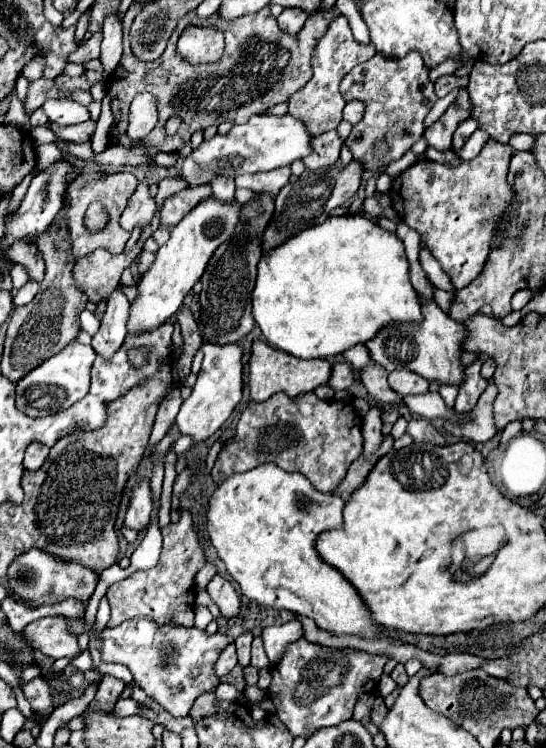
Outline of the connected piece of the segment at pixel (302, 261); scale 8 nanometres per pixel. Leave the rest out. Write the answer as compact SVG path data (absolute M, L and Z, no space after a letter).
M353 214L331 216L261 258L253 290L253 318L271 346L297 358L317 359L337 356L357 344L365 344L385 326L419 324L423 314L419 296L409 280L409 260L401 238L365 216Z

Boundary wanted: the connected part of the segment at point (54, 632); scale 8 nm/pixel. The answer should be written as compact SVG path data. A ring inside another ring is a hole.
M63 614L41 618L29 624L23 632L31 640L31 646L45 656L73 658L79 654L77 636L67 632L67 616Z

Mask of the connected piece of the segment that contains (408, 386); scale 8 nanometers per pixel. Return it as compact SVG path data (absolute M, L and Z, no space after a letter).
M405 368L401 370L393 370L389 374L389 386L401 394L401 396L409 396L409 394L425 394L429 390L429 382L423 380L419 374L413 374Z

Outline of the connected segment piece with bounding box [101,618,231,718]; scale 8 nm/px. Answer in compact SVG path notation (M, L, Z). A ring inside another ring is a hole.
M133 618L123 622L123 626L117 628L105 628L103 634L103 662L117 662L125 664L131 672L135 682L151 696L163 710L167 710L171 716L181 718L187 716L193 702L203 694L203 692L213 692L219 686L219 676L215 676L215 660L219 658L221 650L231 642L231 638L221 636L221 634L207 634L205 630L199 628L183 628L177 624L165 624L159 626L151 618Z

